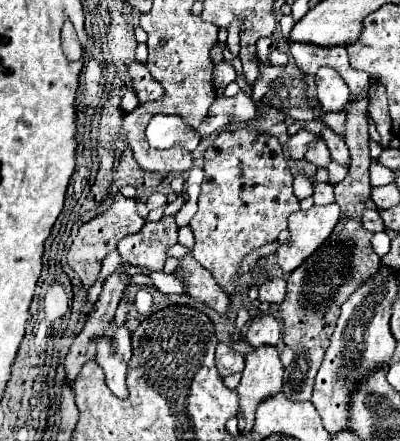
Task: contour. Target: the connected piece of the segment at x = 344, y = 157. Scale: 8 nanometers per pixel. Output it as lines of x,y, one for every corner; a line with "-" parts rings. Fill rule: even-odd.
324,128
322,132
322,138
330,150
330,158
342,166
348,166
350,164
350,152
348,152
348,146
344,142
342,136
338,136
334,130
330,128

